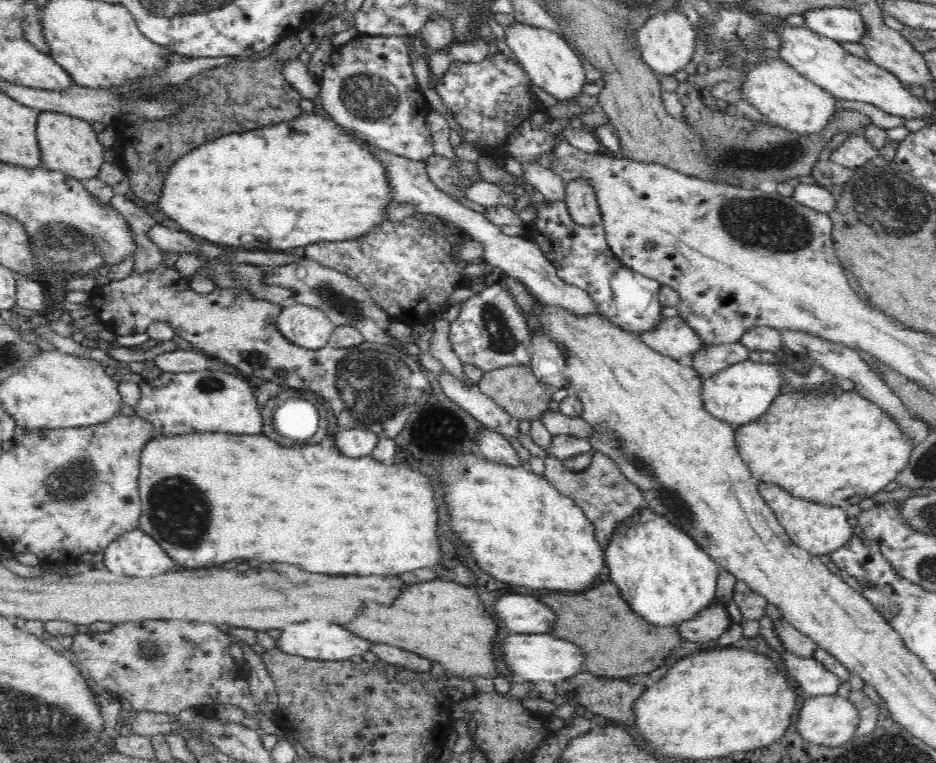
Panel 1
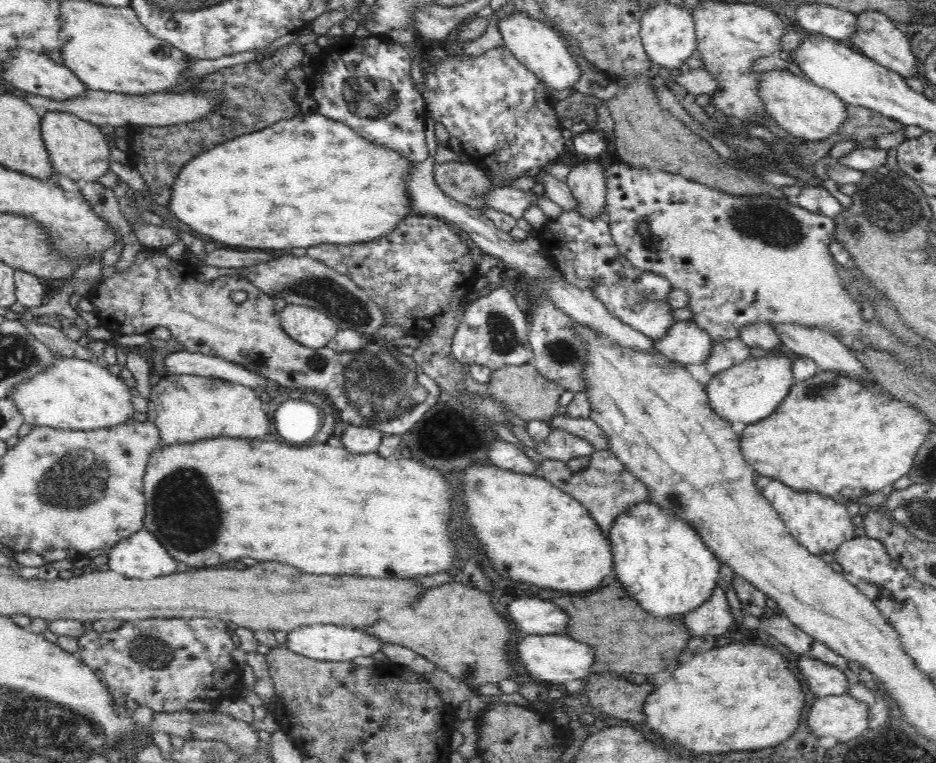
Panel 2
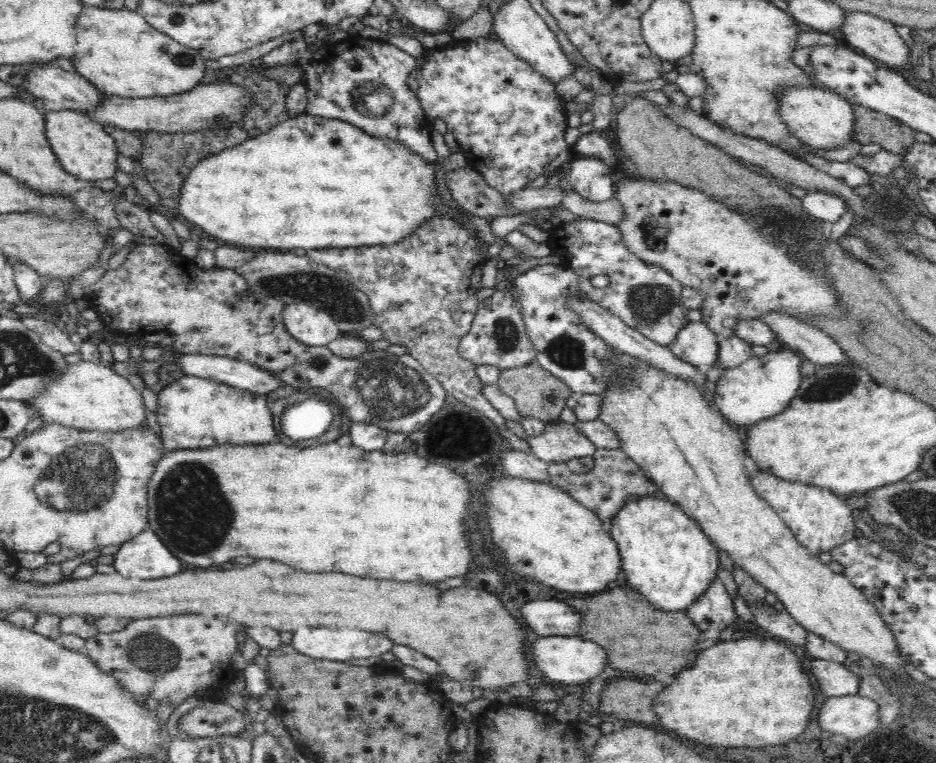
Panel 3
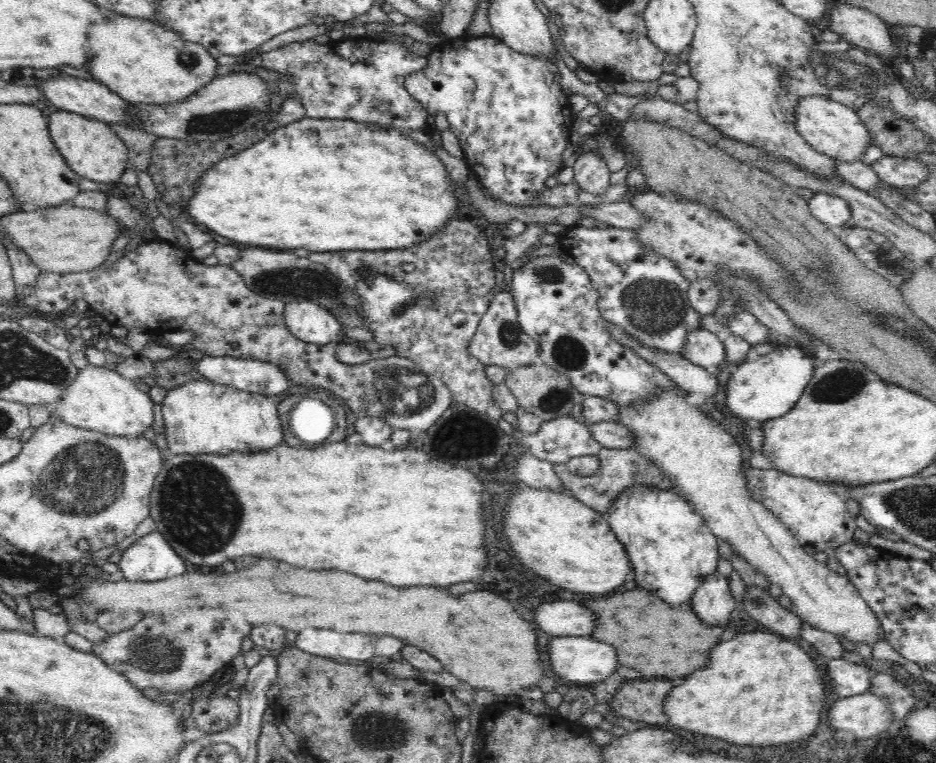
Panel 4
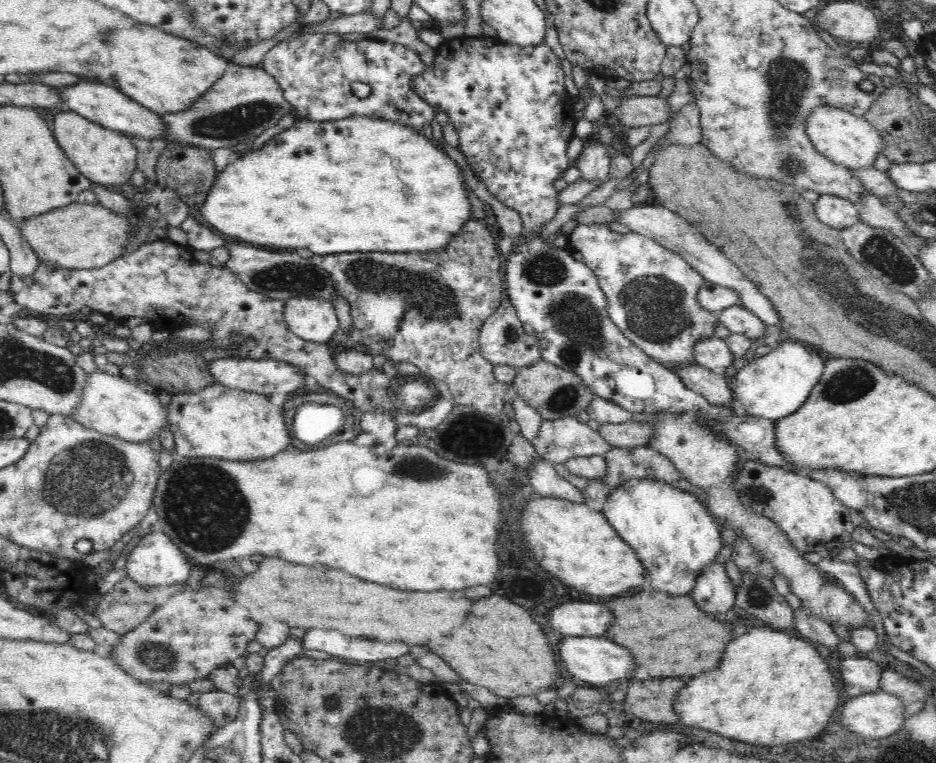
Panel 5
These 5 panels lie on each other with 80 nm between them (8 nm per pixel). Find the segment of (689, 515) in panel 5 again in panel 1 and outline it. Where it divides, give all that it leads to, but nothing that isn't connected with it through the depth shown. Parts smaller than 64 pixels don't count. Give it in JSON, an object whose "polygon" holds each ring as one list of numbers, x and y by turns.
{"polygon":[[643,507,626,518,610,536,605,548,605,566,610,570,610,580,616,583,622,598,630,608,646,622,654,626,678,626,698,616,715,600,717,578,720,568,709,554,689,534,682,532,667,518,656,514,651,508]]}

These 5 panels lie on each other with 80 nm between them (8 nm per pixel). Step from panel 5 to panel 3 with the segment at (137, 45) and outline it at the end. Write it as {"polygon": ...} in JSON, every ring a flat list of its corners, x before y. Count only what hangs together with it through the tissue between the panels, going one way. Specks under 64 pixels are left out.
{"polygon":[[88,6,78,16,75,32,75,71,106,95,146,98,188,92,199,84,207,69,206,58,197,50,158,32,142,15,130,10]]}

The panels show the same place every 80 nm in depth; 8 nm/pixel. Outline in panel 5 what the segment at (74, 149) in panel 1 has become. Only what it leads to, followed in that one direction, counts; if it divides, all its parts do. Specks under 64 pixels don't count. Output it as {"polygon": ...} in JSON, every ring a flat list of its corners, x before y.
{"polygon":[[70,110,55,111,53,123,53,136,57,140,58,145,60,145,60,149,70,159,75,168,86,178,89,178,96,185,106,185,109,187,112,185,117,187,121,184,129,183,131,174,137,168,138,149,132,144,128,135,110,130]]}

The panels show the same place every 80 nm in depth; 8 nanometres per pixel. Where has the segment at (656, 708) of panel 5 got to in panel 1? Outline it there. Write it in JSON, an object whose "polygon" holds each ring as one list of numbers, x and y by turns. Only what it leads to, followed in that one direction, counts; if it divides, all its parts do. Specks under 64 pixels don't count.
{"polygon":[[588,672,575,674,567,679,567,682,566,692,571,692,571,694,566,695,566,699,573,704,579,703,594,714,610,718,610,720,626,722,628,725,635,722,633,704,637,701,639,694,646,688,645,684,631,684,627,681,627,678,608,678,606,676,596,676]]}

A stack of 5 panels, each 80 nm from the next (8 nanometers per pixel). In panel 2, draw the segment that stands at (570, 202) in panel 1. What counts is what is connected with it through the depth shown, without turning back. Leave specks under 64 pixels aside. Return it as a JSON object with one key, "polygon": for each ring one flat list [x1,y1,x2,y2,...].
{"polygon":[[602,159,594,162,586,161,585,163,576,164,567,176,567,185,571,190,572,196,576,199,577,213,582,218,599,218,600,210,605,208,605,196,607,193,604,164]]}

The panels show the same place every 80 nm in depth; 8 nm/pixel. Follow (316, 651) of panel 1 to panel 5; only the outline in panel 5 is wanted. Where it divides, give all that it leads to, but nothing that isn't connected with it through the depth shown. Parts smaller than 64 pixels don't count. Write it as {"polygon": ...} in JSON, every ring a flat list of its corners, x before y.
{"polygon":[[308,629,301,640,306,650,322,650,332,656,354,661,382,664,386,658,398,658,408,652,408,646,402,642,380,642,340,634,333,629]]}

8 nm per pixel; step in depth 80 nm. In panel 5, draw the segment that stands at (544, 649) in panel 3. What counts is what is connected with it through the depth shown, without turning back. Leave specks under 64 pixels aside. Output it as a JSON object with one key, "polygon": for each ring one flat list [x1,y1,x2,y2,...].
{"polygon":[[604,636,564,638,558,646,557,658,560,658,559,664,564,666,564,670,572,674,572,680,590,682,597,687,613,685,614,681,620,681,636,670,635,662,630,658,630,652,624,646]]}

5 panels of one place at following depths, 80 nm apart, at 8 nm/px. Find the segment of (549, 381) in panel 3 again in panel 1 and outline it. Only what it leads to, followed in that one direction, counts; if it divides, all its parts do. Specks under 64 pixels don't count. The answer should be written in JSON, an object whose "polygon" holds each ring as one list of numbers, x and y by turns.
{"polygon":[[530,365,505,366,502,369,484,371,484,376,476,385,486,396,496,401,505,412,518,419,523,426,539,419,544,412,550,411,549,404,553,393,546,387,545,383,534,377]]}

